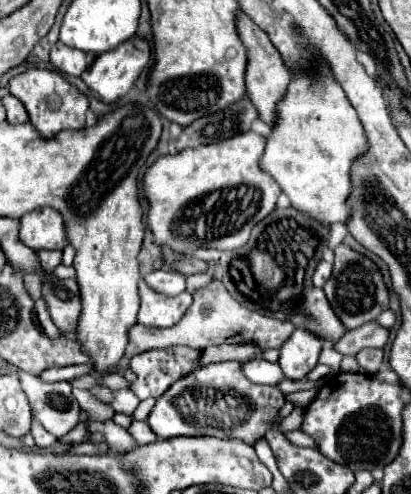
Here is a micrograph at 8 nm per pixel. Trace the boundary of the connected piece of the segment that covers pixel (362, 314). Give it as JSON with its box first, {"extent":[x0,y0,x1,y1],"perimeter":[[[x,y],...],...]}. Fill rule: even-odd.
{"extent":[324,244,388,330],"perimeter":[[[340,244],[336,248],[334,270],[332,270],[330,280],[324,286],[324,294],[326,294],[334,314],[340,318],[340,322],[348,330],[376,320],[376,316],[388,308],[388,290],[386,290],[386,284],[382,280],[380,270],[376,268],[376,264],[372,260],[368,260],[366,256],[350,250],[344,244]]]}

